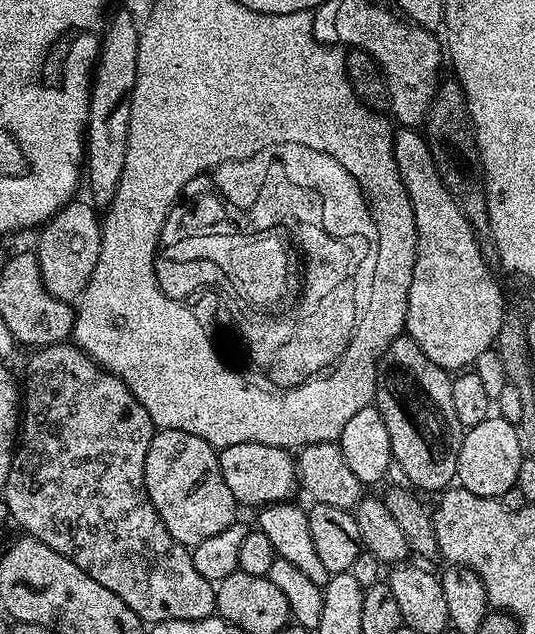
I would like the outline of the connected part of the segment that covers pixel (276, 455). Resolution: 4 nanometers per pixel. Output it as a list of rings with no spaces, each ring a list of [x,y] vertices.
[[[237,443],[218,450],[218,455],[221,475],[240,506],[276,505],[288,500],[291,492],[296,492],[295,457],[288,450],[269,447],[265,443]]]

